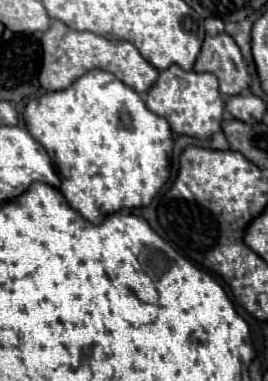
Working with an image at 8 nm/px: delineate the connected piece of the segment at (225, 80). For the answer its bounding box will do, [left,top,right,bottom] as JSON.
[193,32,251,96]

